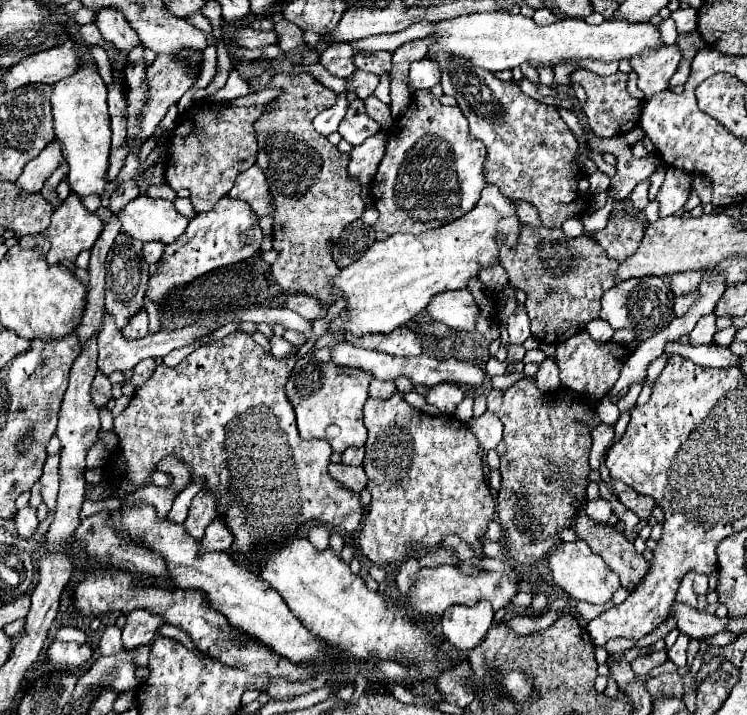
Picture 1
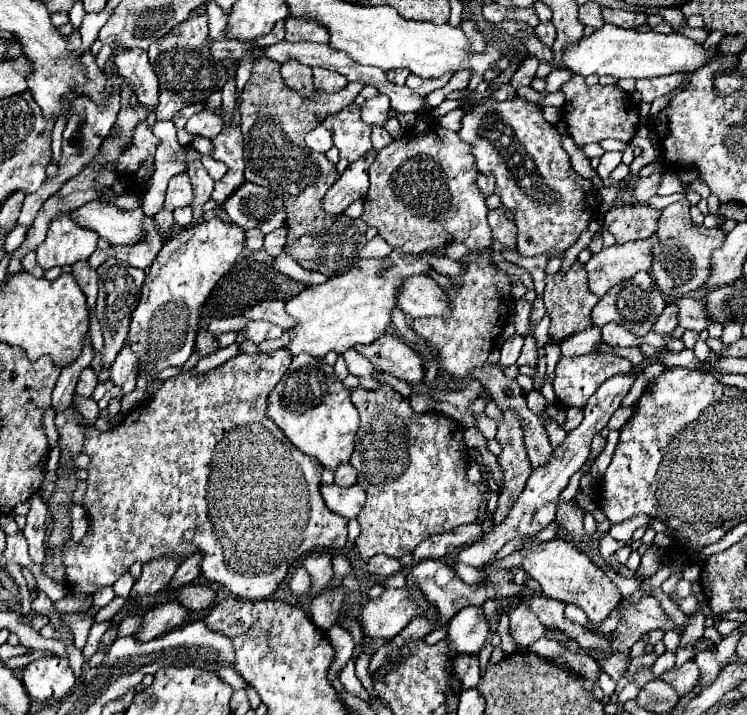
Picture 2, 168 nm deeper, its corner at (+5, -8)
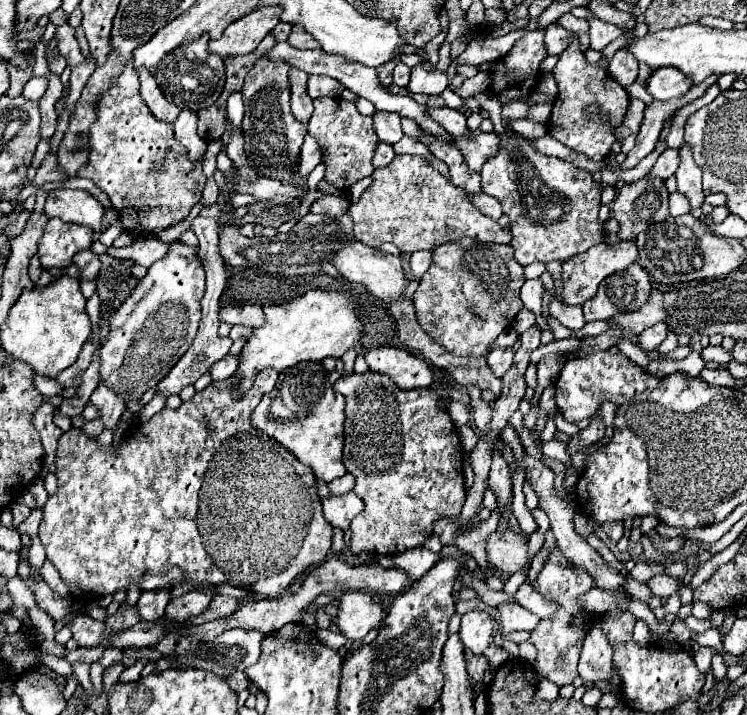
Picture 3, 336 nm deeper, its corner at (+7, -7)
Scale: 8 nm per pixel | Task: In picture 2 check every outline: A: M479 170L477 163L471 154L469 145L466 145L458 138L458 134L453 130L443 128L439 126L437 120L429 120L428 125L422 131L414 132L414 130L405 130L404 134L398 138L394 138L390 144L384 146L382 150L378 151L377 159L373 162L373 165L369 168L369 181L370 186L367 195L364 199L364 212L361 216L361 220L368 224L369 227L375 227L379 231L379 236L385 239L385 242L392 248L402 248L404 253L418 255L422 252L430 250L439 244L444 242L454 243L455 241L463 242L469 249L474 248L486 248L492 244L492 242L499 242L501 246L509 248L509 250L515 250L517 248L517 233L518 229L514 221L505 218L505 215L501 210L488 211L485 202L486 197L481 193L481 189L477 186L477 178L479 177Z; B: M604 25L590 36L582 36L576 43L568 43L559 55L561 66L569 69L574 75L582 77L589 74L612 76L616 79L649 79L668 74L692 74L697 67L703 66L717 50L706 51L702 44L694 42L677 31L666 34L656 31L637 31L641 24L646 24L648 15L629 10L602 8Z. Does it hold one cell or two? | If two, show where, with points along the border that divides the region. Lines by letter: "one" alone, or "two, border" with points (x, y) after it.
A: two, border (488, 211), (487, 225), (492, 241)
B: two, border (604, 23), (613, 23), (621, 27), (634, 29)

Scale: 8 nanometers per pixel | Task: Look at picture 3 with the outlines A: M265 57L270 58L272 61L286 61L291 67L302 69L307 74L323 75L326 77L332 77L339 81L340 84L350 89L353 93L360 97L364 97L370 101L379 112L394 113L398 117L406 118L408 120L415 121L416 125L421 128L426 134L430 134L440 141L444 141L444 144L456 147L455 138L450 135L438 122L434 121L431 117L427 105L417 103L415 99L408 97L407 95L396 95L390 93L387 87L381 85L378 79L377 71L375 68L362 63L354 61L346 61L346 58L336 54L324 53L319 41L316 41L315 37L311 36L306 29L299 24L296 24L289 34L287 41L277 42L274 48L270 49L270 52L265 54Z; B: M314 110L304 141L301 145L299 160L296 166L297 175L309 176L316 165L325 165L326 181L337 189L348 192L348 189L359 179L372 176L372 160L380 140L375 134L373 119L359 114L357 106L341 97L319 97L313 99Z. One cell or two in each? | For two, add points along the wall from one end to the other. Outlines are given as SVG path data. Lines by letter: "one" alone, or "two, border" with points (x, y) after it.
A: two, border (286, 41), (296, 48), (321, 48)
B: two, border (308, 133), (319, 147), (319, 160), (321, 162)

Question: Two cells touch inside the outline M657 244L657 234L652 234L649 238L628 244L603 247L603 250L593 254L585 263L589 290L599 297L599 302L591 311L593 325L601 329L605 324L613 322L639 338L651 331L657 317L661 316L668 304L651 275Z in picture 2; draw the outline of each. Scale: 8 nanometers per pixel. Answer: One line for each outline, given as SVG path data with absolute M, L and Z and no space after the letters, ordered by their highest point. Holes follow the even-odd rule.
M652 234L649 238L635 240L628 242L628 244L615 244L614 246L609 246L609 248L603 247L603 250L593 254L588 262L585 263L589 290L593 291L601 299L613 286L628 281L633 276L636 276L637 273L645 271L651 274L654 249L657 244L659 244L657 234Z
M642 271L626 282L616 284L609 292L599 299L597 305L591 311L593 325L603 328L605 324L615 323L623 326L631 334L641 338L653 328L657 317L661 316L665 306L668 304L664 294L657 288L650 273Z

